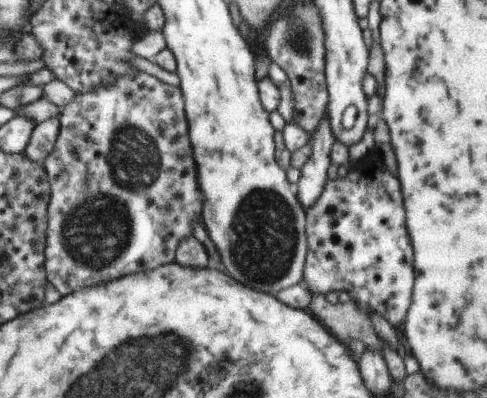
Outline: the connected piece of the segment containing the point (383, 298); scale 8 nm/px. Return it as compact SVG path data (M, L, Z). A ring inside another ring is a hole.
M380 166L362 168L362 170L354 169L348 171L348 174L343 178L338 176L335 180L328 179L322 198L308 208L308 244L312 244L312 252L308 252L308 274L304 276L304 282L312 295L321 294L326 297L329 292L347 292L350 301L356 304L356 308L364 310L369 315L376 313L388 320L395 329L401 329L404 318L407 318L406 312L410 312L412 286L414 286L414 280L416 280L414 250L412 250L412 244L410 244L411 238L408 238L409 232L406 232L407 211L404 208L403 192L400 192L399 177L392 172L386 172L386 170L378 172L378 170L380 170Z

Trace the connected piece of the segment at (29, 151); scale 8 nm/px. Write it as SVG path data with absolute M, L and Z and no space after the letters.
M59 116L50 118L40 124L35 125L32 130L32 136L24 148L24 154L36 161L36 164L41 164L46 160L46 157L54 150L58 134L60 132Z

